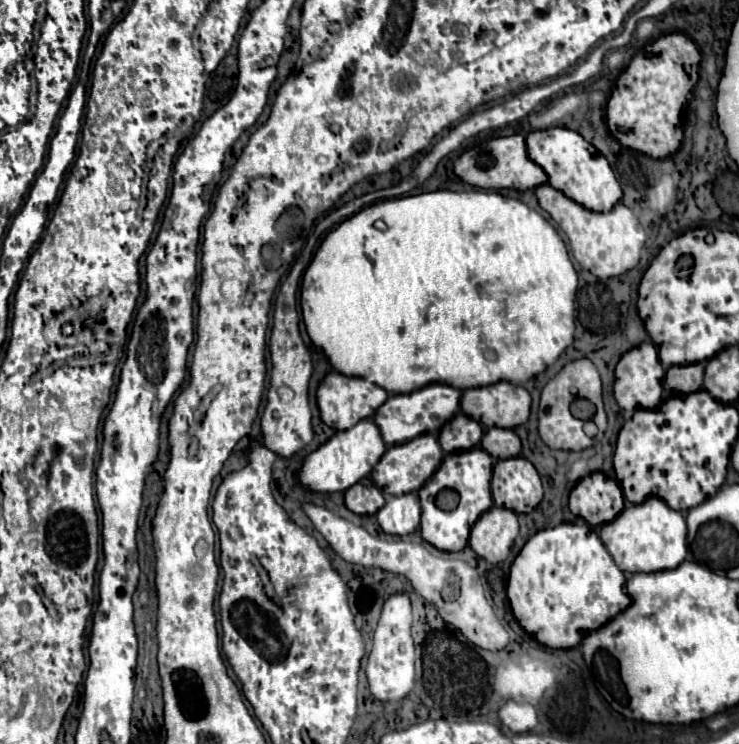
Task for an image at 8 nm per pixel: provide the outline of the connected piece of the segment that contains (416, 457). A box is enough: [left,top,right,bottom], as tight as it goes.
[373,433,443,495]

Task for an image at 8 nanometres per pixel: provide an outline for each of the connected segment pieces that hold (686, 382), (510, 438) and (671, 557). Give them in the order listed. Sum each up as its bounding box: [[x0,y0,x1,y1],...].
[[663,365,703,395],[481,427,521,459],[599,497,687,573]]

